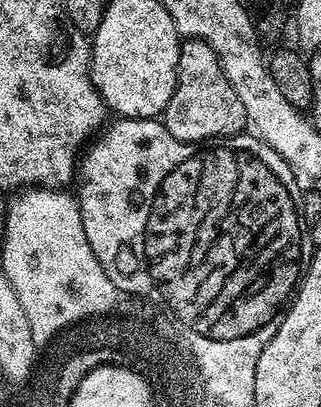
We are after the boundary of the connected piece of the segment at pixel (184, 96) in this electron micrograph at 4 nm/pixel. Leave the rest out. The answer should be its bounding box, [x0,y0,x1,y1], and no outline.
[164,39,247,143]

